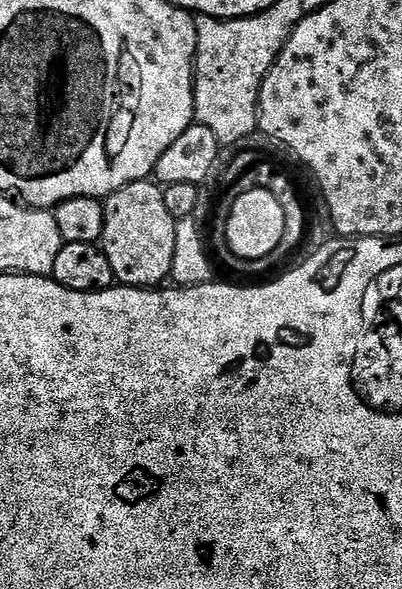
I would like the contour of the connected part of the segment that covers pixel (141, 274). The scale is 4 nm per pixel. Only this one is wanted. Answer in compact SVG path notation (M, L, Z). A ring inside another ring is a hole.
M155 182L131 183L118 189L103 200L104 205L104 237L102 250L110 261L110 269L114 269L116 283L125 287L143 287L156 289L163 279L167 280L174 265L174 237L176 236L176 219L170 217L166 210L163 190Z

